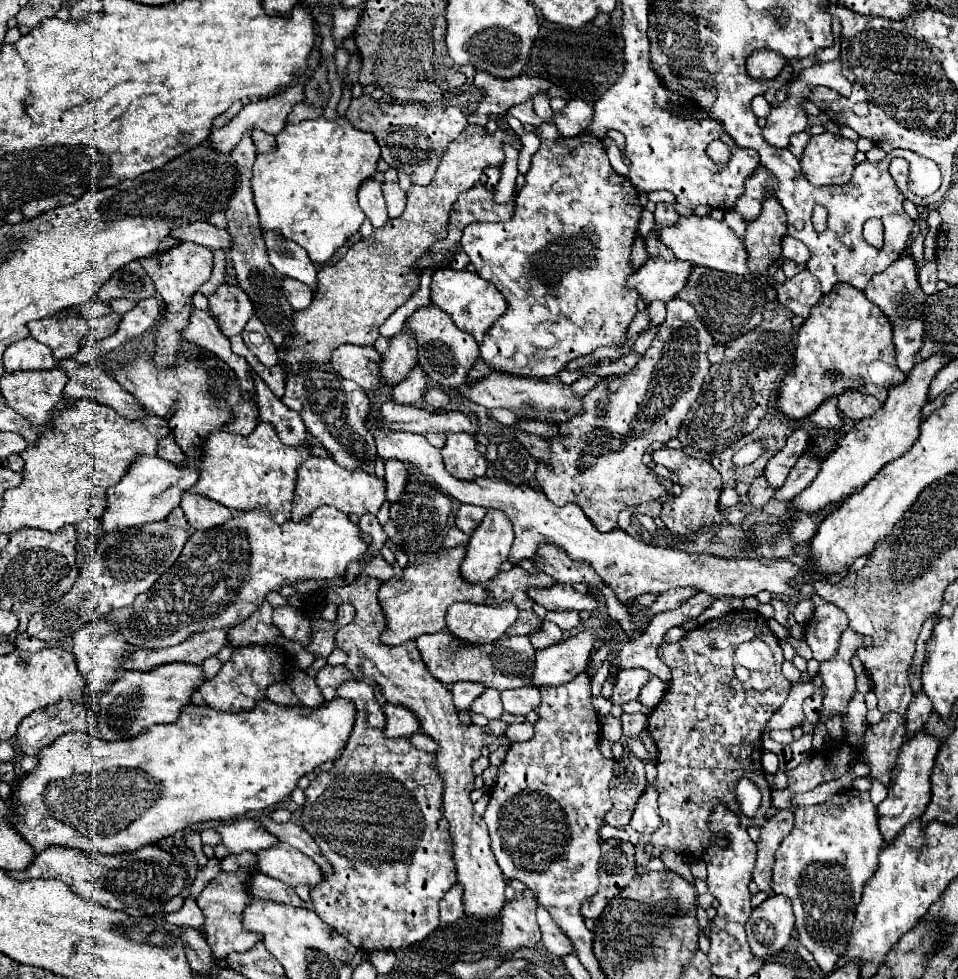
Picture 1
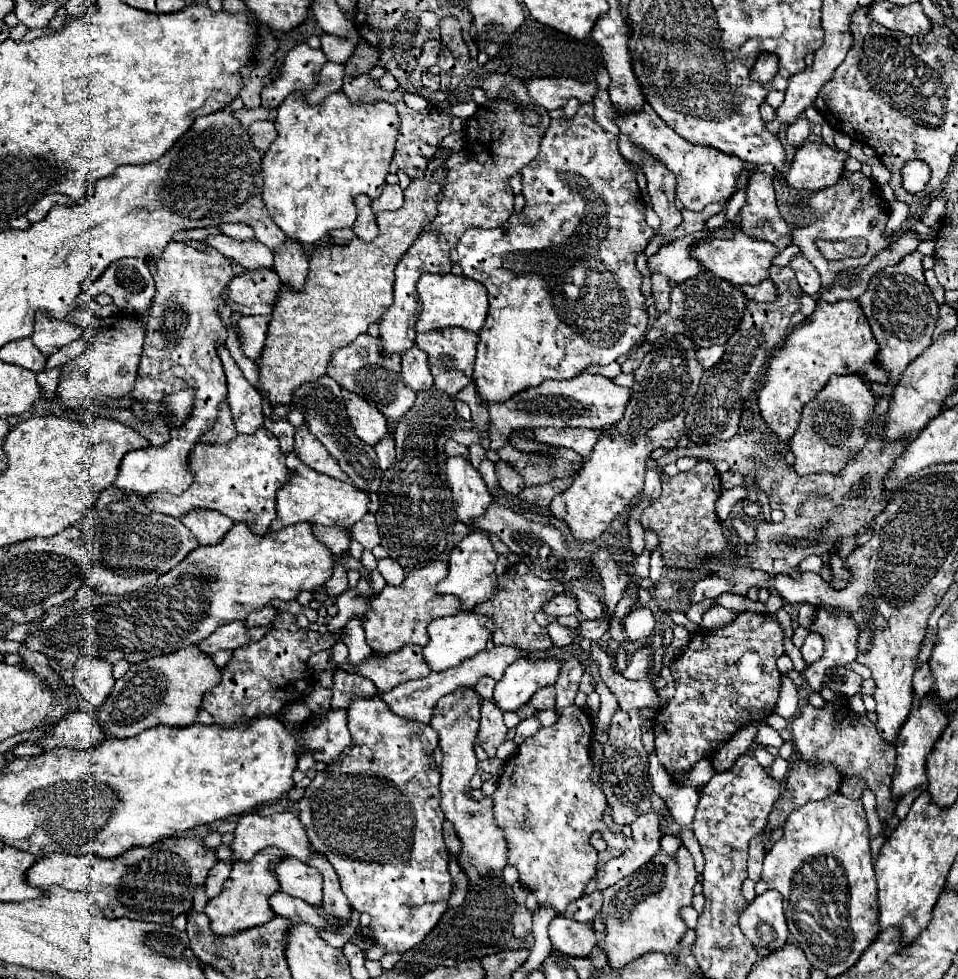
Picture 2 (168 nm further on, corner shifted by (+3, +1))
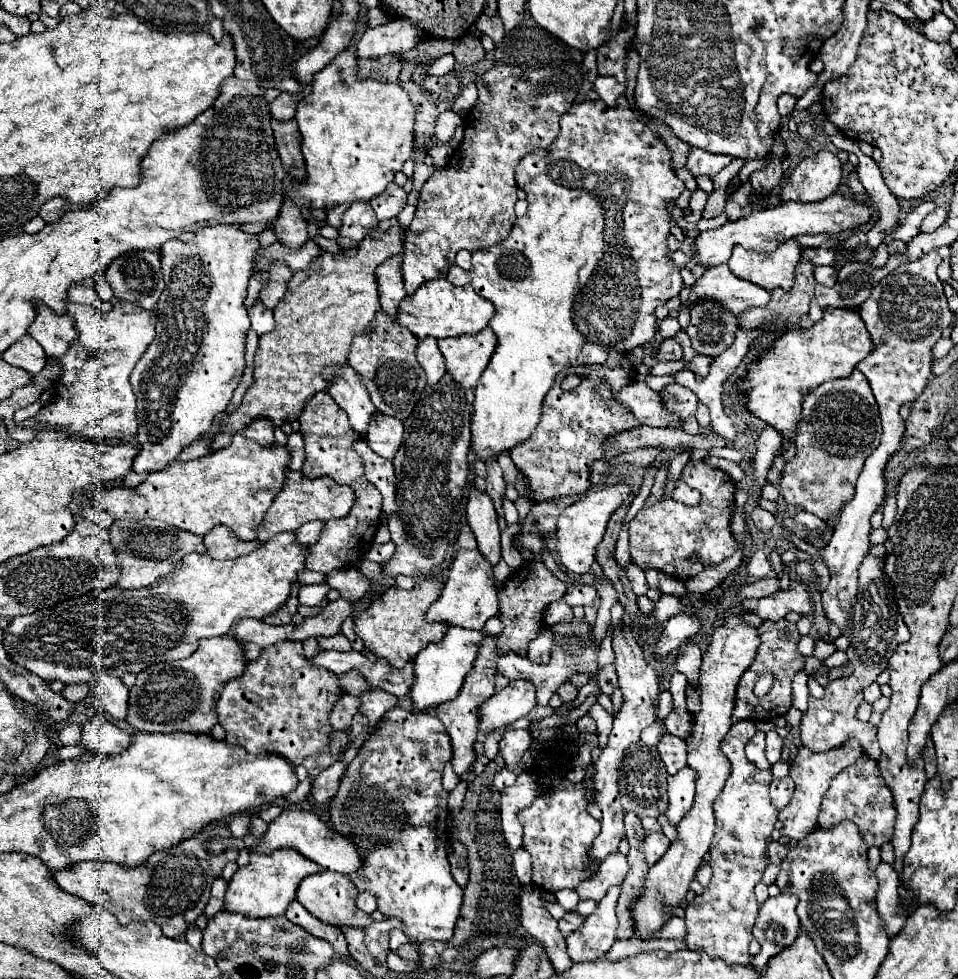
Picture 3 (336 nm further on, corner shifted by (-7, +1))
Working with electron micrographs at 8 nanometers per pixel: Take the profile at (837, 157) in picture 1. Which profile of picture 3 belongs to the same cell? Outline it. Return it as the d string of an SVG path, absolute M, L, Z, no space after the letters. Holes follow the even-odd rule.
M821 150L797 164L783 182L779 198L783 202L819 202L837 192L841 184L841 162L835 154Z

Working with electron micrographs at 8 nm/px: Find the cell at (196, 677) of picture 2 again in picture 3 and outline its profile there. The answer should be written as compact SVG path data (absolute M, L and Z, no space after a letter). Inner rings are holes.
M221 636L221 638L209 638L201 640L199 648L195 654L191 654L185 660L179 660L177 664L155 664L143 672L137 674L137 682L131 688L131 698L129 698L129 716L127 724L139 732L189 732L189 734L211 734L213 726L217 724L215 716L215 700L219 698L219 692L223 686L241 676L243 668L247 666L245 660L245 644L239 644L239 640L231 640L231 636Z

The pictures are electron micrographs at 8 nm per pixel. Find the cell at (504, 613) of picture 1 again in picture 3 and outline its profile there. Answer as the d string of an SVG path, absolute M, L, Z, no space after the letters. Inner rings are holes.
M449 628L443 636L443 640L439 644L429 644L427 648L423 648L423 652L419 652L413 660L413 688L409 692L413 710L423 712L429 708L437 708L439 704L453 700L461 686L463 680L467 676L467 672L473 666L473 660L479 652L481 640L483 640L483 632L473 632L473 630L465 630L465 628Z

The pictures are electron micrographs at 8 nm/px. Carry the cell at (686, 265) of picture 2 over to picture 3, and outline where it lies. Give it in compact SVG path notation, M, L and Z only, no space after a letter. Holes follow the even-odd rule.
M833 194L821 202L809 202L809 204L785 202L785 204L767 208L767 210L755 210L755 212L751 212L751 216L739 218L735 222L727 222L721 228L701 232L695 238L695 256L703 264L717 266L731 258L731 250L735 244L739 244L747 250L755 250L755 252L771 252L779 244L783 244L795 236L803 236L803 234L815 236L821 232L837 234L843 230L857 230L859 226L863 226L867 222L871 222L871 208L859 200L843 196L843 194Z

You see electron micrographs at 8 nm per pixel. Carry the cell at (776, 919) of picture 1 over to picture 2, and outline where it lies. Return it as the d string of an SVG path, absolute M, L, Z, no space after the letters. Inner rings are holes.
M767 890L745 908L745 912L739 916L739 926L749 942L771 951L787 942L789 930L781 904L781 892Z

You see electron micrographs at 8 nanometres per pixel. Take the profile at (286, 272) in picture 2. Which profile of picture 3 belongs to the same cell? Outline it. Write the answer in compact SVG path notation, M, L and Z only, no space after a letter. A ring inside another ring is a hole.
M285 196L283 200L283 208L279 210L279 220L275 220L273 230L279 242L289 248L301 248L309 240L307 222L303 220L301 208L295 202L291 202L289 196Z

